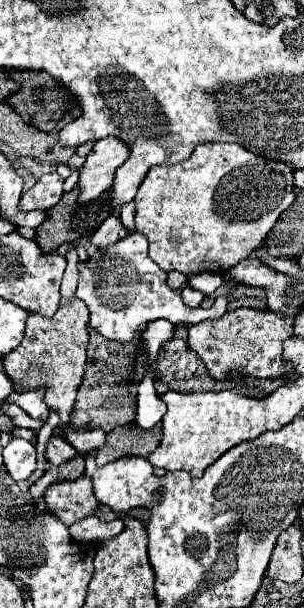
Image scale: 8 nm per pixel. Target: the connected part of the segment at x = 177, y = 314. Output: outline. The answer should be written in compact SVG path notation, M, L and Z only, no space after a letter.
M140 233L126 235L116 245L102 251L98 259L90 263L80 263L78 269L80 269L80 285L76 289L76 297L82 299L90 309L90 327L98 331L102 337L118 341L118 343L132 341L138 335L140 325L154 321L154 319L168 319L172 325L180 325L180 323L196 325L206 319L220 319L228 309L226 297L218 297L210 309L188 309L182 303L182 297L166 285L166 273L148 257L148 241Z

